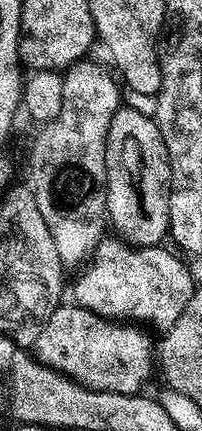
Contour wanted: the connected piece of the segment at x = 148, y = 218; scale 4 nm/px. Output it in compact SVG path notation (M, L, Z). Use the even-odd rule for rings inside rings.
M127 106L119 107L114 113L104 150L104 166L106 167L106 214L109 227L114 228L113 235L117 239L139 248L153 248L163 243L162 235L167 235L170 226L170 163L168 150L164 146L164 138L160 138L160 130L156 126L153 115L146 115L140 109Z

